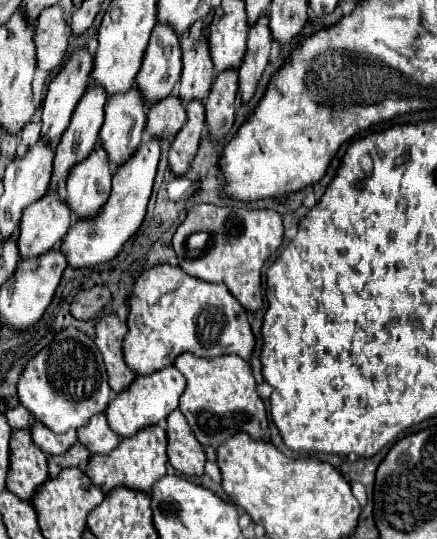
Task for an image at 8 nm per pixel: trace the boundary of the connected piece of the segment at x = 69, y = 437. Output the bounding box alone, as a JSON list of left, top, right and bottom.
[30,421,76,455]

